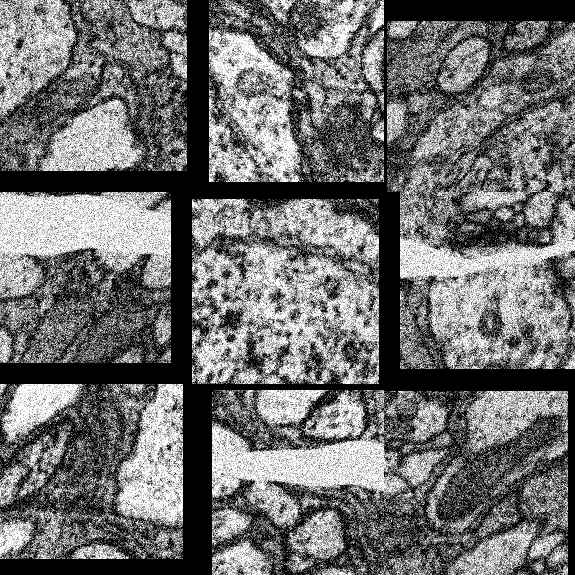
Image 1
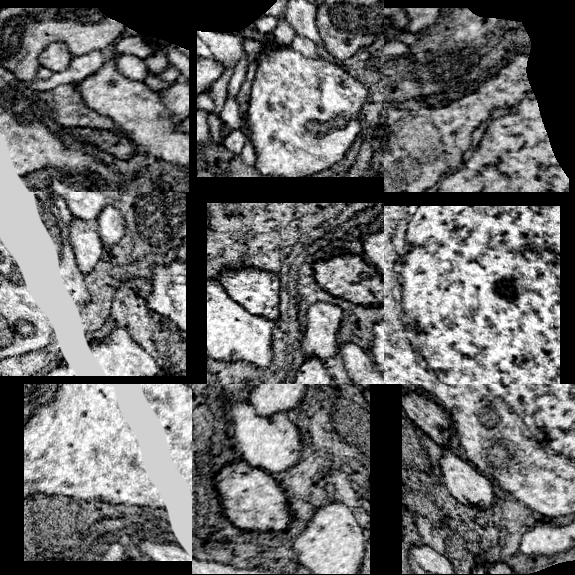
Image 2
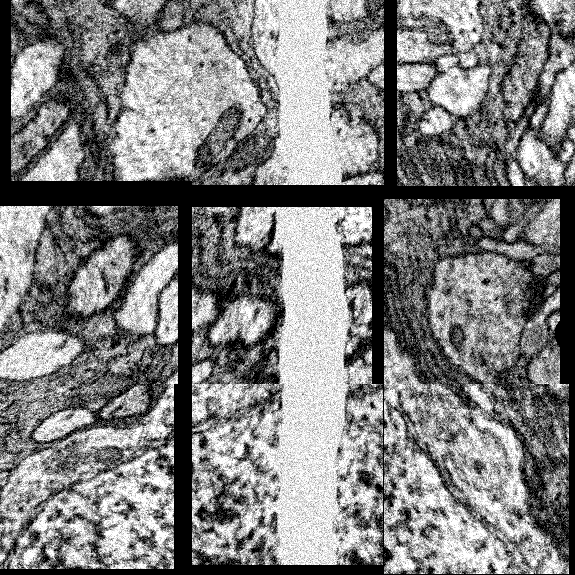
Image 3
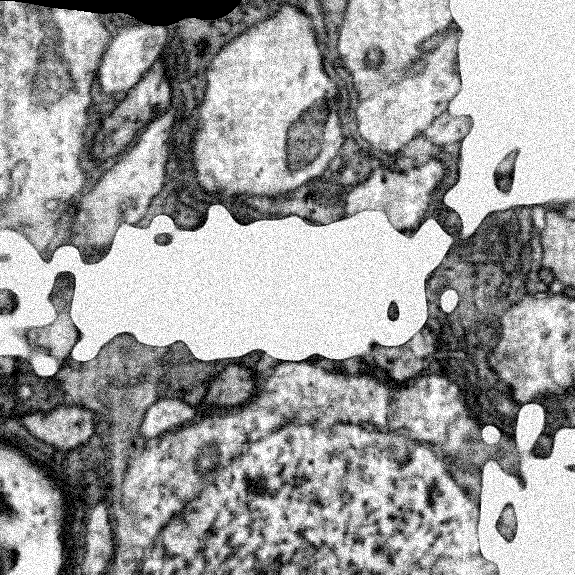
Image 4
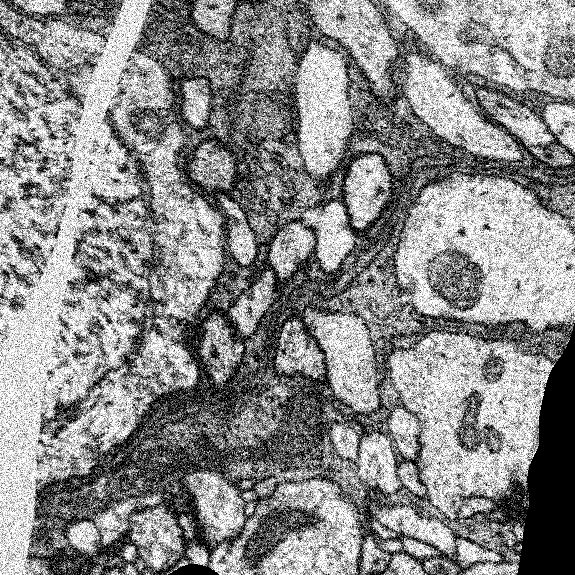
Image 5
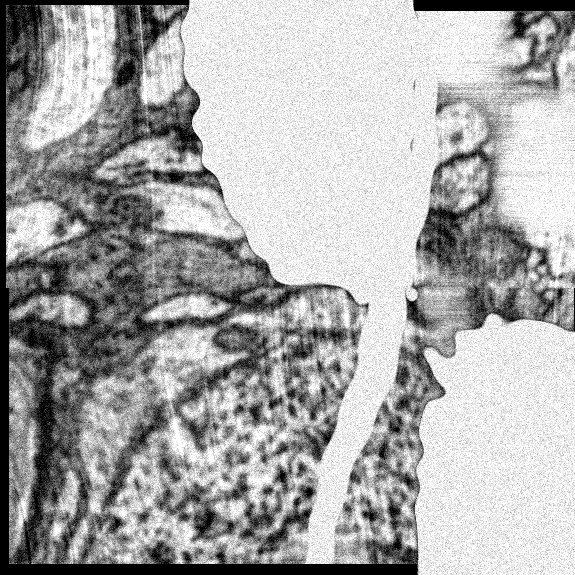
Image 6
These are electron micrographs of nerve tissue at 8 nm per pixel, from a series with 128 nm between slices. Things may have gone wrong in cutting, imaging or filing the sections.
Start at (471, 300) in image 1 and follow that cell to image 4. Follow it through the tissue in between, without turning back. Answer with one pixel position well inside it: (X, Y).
(541, 343)

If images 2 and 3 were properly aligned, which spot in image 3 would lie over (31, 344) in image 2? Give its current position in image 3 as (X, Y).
(265, 55)

